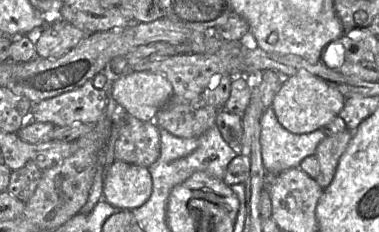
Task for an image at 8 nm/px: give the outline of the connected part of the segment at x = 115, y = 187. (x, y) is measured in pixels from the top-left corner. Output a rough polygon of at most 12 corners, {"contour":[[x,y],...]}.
{"contour":[[114,161],[105,174],[104,199],[118,209],[149,200],[145,167]]}

